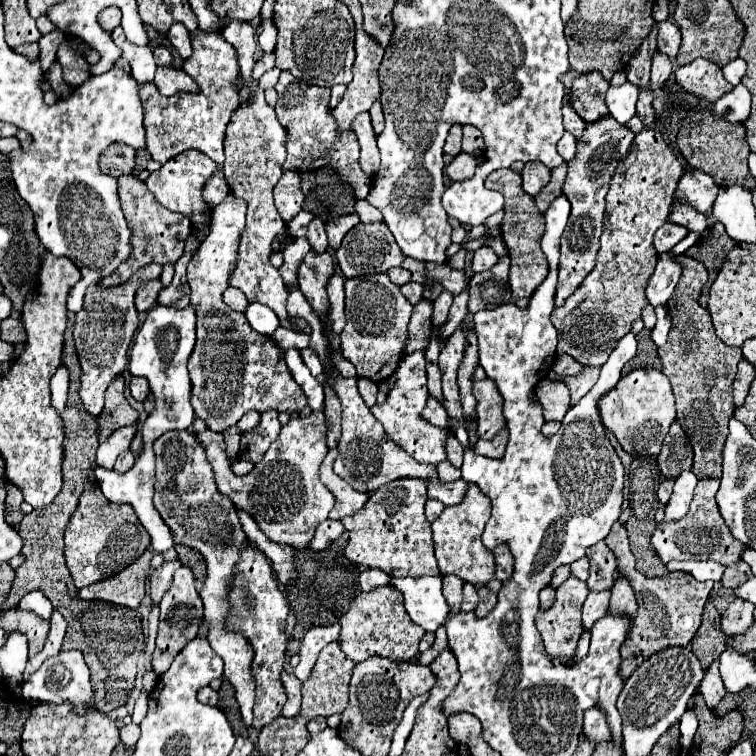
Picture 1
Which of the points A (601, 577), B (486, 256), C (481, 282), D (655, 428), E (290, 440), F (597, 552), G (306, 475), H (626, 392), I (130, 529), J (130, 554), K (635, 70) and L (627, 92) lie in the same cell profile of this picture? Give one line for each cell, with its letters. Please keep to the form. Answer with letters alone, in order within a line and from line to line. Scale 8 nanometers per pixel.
A F
B
C
D H
E G
I J
K
L

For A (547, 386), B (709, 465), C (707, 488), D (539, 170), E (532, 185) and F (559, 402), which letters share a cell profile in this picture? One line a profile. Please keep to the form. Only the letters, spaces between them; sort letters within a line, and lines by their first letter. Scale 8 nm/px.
A F
B
C
D E

